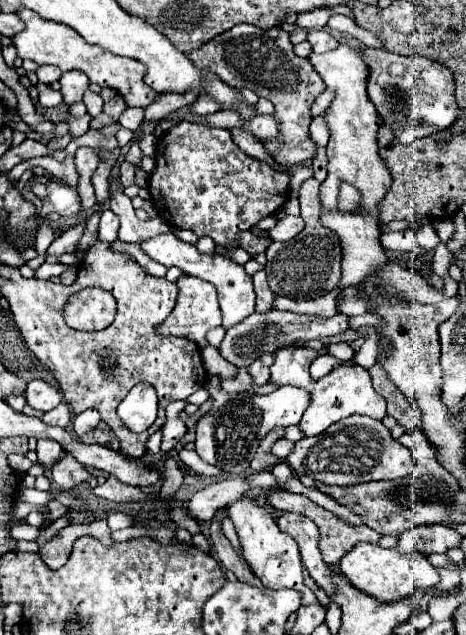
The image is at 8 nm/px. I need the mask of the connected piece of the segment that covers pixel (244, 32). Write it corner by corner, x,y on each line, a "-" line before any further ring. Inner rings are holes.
238,24
234,26
234,30
222,32
218,38
210,40
208,44
204,44
202,48
194,50
188,54
188,58
196,64
196,66
210,66
210,70
214,70
214,74
218,74
218,78
222,78
222,82
226,82
228,86
234,88
248,88
252,92
256,92
258,96
270,100
276,108
274,118
278,122
278,138
282,138
282,142
266,142
266,152
282,166
292,166
313,159
317,149
317,145
311,140
310,122
312,122
312,104
314,104
314,68
310,64
308,58
298,58
292,50
292,42
288,38
288,32
280,30
280,28
270,28
270,30
260,30
256,26
250,24

